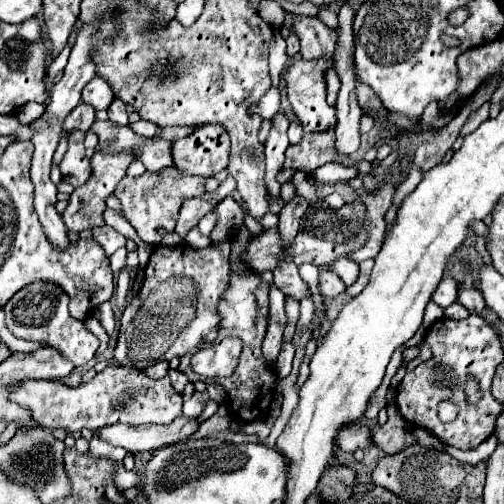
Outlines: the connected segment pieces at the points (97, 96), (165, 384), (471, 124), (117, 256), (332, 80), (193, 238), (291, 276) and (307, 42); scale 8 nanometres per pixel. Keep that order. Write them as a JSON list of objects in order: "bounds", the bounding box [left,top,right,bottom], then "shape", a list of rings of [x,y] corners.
[{"bounds":[83,76,115,110],"shape":[[[95,76],[85,88],[83,88],[83,102],[91,104],[95,110],[107,110],[109,104],[113,102],[115,94],[113,88],[109,86],[107,80]]]},{"bounds":[9,366,183,434],"shape":[[[107,366],[93,380],[89,380],[87,384],[77,386],[77,388],[67,388],[57,380],[23,380],[11,392],[9,400],[15,404],[19,402],[19,406],[23,406],[23,408],[29,408],[31,416],[35,418],[35,422],[39,426],[63,428],[63,430],[67,430],[67,434],[81,432],[83,428],[95,432],[105,426],[113,426],[117,422],[129,424],[129,426],[139,426],[139,424],[147,424],[147,422],[167,424],[167,422],[173,422],[173,418],[181,416],[181,404],[183,404],[181,396],[173,390],[167,376],[161,380],[151,380],[141,370],[133,370],[131,366]]]},{"bounds":[461,102,490,136],"shape":[[[490,102],[484,103],[479,110],[475,110],[475,112],[467,118],[467,122],[465,122],[463,130],[461,130],[461,136],[467,136],[467,134],[471,134],[473,130],[477,130],[477,126],[489,118],[489,110]]]},{"bounds":[109,248,127,276],"shape":[[[119,248],[119,250],[109,258],[109,262],[111,262],[111,272],[113,272],[115,276],[119,276],[119,272],[125,268],[125,256],[127,256],[127,248]]]},{"bounds":[327,70,339,104],"shape":[[[329,70],[327,72],[327,102],[335,104],[337,92],[339,92],[339,78],[335,78],[335,72]]]},{"bounds":[185,227,211,249],"shape":[[[197,227],[192,228],[185,237],[185,244],[193,249],[203,249],[211,244],[209,236],[201,236]]]},{"bounds":[273,256,309,300],"shape":[[[283,256],[279,266],[273,270],[273,282],[283,294],[293,296],[295,300],[303,300],[305,296],[309,296],[309,286],[301,280],[297,266],[289,256]]]},{"bounds":[293,16,335,58],"shape":[[[299,16],[293,20],[293,32],[299,36],[301,40],[301,54],[305,58],[319,58],[319,54],[329,54],[331,58],[331,46],[335,46],[335,32],[331,28],[327,28],[317,16]]]}]

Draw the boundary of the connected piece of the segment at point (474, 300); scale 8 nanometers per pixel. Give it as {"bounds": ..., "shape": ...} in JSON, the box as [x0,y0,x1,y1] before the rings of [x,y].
{"bounds":[457,288,485,314],"shape":[[[459,288],[459,298],[457,298],[459,304],[463,304],[471,314],[483,314],[485,310],[485,302],[483,302],[483,296],[477,288]]]}

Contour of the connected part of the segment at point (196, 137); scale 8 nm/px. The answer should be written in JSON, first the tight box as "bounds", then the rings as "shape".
{"bounds":[173,126,229,174],"shape":[[[197,126],[189,136],[173,140],[173,166],[185,174],[217,174],[229,164],[229,138],[217,136],[217,126]]]}

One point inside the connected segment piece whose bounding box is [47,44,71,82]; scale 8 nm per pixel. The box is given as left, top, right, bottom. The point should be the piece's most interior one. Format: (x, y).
(58, 64)

